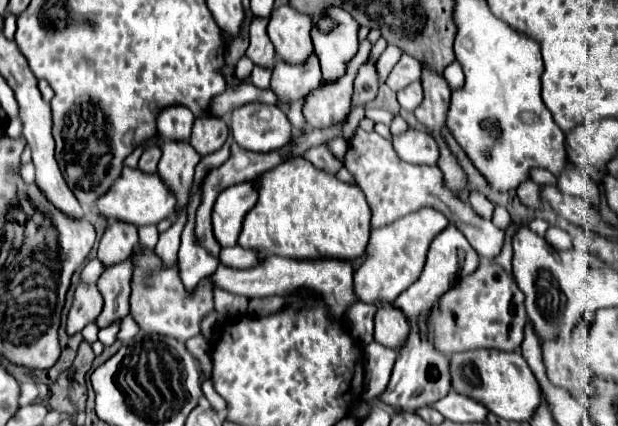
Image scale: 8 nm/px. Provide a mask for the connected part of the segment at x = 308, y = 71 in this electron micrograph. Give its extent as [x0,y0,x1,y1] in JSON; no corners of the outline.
[271,54,321,110]

